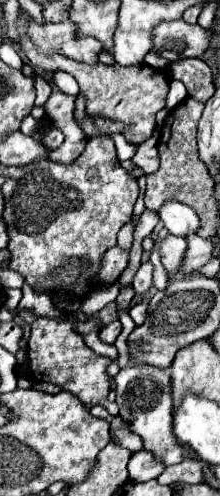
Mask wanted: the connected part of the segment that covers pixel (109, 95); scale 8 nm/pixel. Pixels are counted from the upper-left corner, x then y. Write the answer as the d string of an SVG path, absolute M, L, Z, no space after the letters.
M17 19L17 27L21 33L21 47L25 57L29 59L31 65L35 67L53 67L53 69L61 69L67 71L69 75L75 77L75 81L79 83L79 95L85 99L85 111L91 115L101 115L101 117L109 117L109 119L117 119L129 125L127 129L127 141L133 145L143 143L145 139L151 137L153 129L155 129L155 113L159 109L165 107L165 97L169 91L169 79L163 71L153 69L149 65L131 65L131 67L123 67L123 65L103 65L97 63L95 67L91 65L83 65L77 61L71 61L67 57L61 57L59 53L55 55L41 55L35 45L31 43L31 39L27 37L27 21Z

